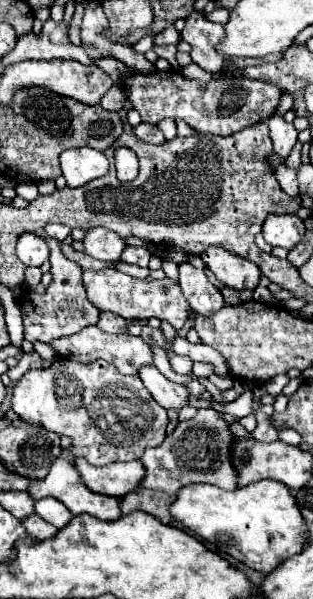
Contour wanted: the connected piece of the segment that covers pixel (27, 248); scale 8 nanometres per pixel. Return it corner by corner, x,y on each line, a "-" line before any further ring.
22,234
16,250
18,250
18,258
22,260
24,266
42,266
50,256
48,244
42,238
38,238
36,234

